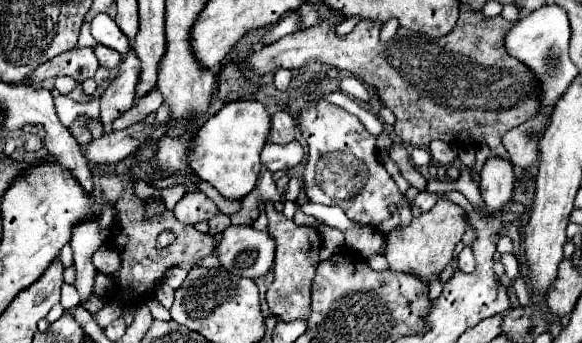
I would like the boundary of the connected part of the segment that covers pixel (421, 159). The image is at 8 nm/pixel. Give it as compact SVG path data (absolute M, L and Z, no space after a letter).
M424 147L415 148L412 151L411 158L417 167L429 165L432 159L428 149Z

